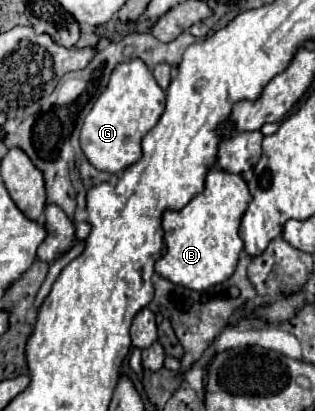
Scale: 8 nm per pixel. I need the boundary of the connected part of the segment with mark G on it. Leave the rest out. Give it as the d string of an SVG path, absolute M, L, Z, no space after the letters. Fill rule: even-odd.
M133 58L129 62L121 62L115 66L107 88L101 92L101 96L97 98L95 106L91 108L91 112L87 114L83 128L81 128L81 150L85 152L87 160L103 172L121 172L123 168L135 164L141 158L141 140L143 136L157 124L157 120L161 118L165 110L165 92L159 88L159 84L155 82L151 70L145 66L145 62L141 62L139 58Z

